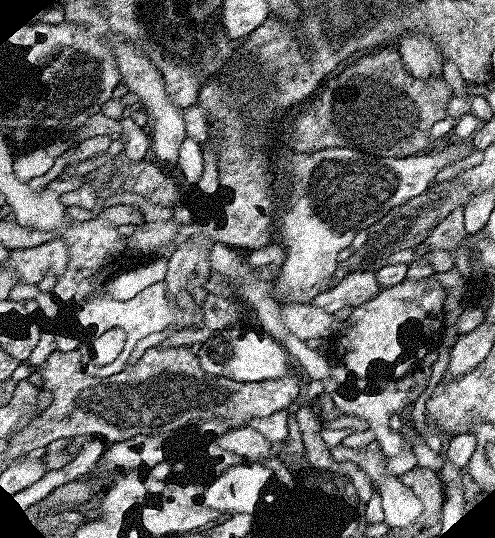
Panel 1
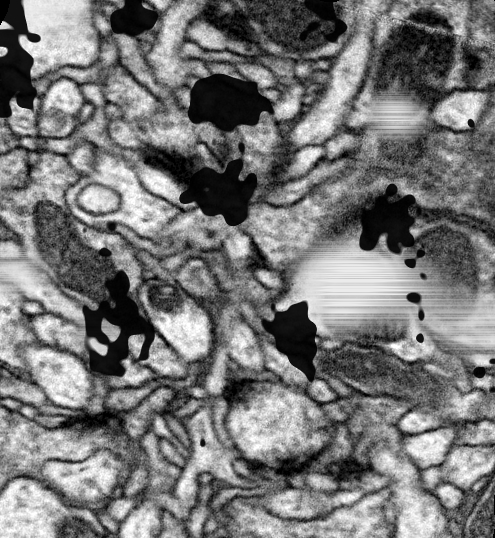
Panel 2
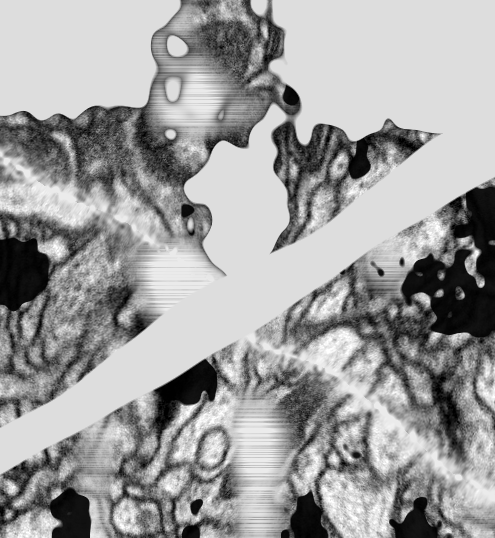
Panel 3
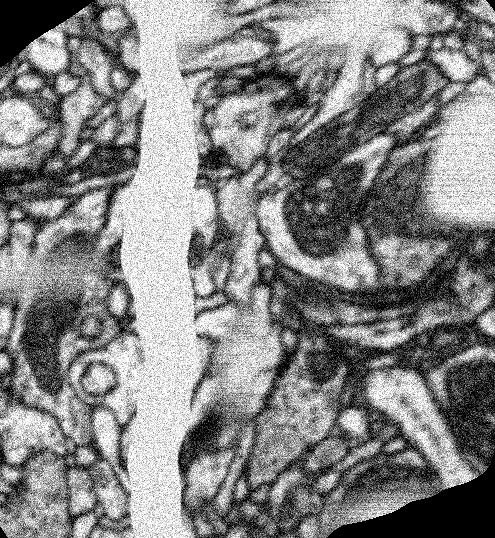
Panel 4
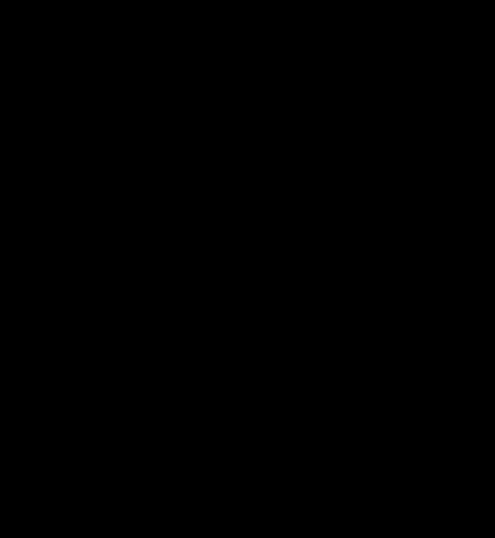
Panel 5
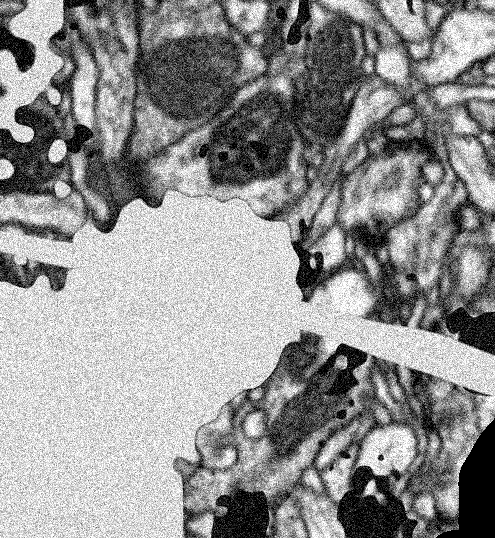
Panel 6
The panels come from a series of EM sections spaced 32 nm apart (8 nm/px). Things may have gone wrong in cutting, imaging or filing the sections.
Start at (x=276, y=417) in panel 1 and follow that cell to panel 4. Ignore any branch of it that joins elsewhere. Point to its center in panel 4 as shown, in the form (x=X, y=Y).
(x=51, y=207)

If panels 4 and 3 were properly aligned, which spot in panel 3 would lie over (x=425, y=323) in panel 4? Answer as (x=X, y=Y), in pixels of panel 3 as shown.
(x=115, y=160)

